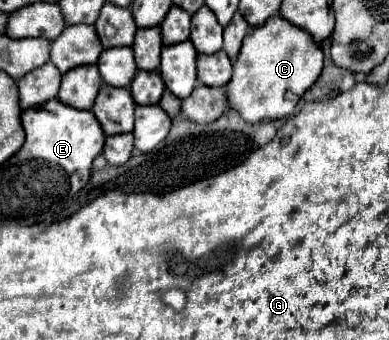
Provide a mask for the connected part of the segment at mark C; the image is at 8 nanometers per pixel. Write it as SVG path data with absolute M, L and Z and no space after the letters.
M271 17L265 25L253 27L251 33L245 35L241 53L233 63L233 77L229 85L225 85L227 103L247 123L287 117L303 93L317 81L321 69L323 53L319 43L283 17Z

